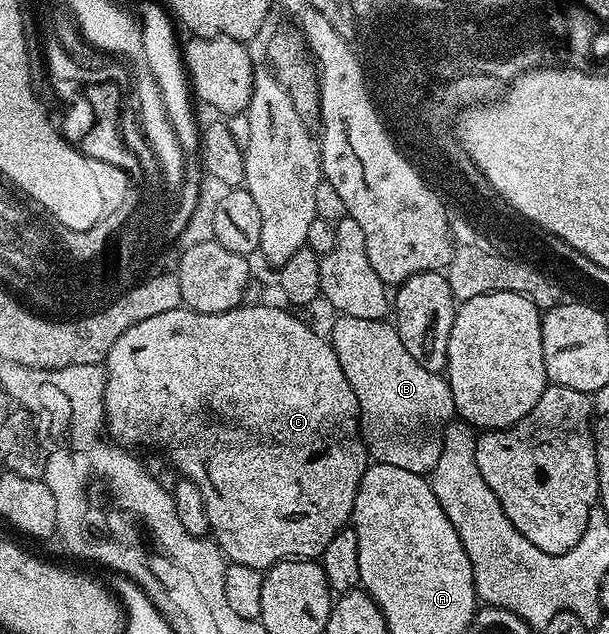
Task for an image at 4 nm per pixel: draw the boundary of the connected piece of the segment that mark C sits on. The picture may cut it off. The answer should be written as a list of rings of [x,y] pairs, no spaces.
[[[240,305],[234,307],[232,311],[225,313],[217,313],[210,315],[209,313],[201,313],[200,311],[188,311],[186,307],[178,307],[169,313],[157,313],[157,317],[149,317],[146,321],[137,321],[137,325],[133,325],[133,329],[125,329],[125,333],[121,333],[121,337],[117,337],[117,341],[113,345],[113,349],[109,349],[105,360],[105,370],[107,380],[105,381],[105,397],[103,398],[103,417],[105,426],[112,439],[116,443],[128,448],[145,447],[143,449],[154,449],[160,452],[164,459],[170,463],[171,467],[178,472],[182,478],[193,481],[197,485],[197,489],[201,489],[201,497],[205,501],[205,513],[209,513],[209,525],[211,526],[210,534],[213,536],[214,542],[218,543],[219,550],[230,562],[237,565],[249,565],[249,569],[257,569],[266,572],[267,568],[274,567],[276,563],[282,563],[285,559],[313,559],[318,560],[325,553],[325,545],[329,545],[329,541],[333,541],[333,537],[337,537],[337,533],[348,526],[351,510],[355,504],[357,497],[357,489],[359,482],[363,476],[364,469],[369,466],[369,456],[365,450],[365,439],[361,434],[361,416],[359,414],[359,402],[353,393],[353,389],[349,385],[349,381],[345,381],[345,373],[341,373],[341,361],[337,361],[337,353],[331,348],[330,342],[326,338],[323,339],[310,327],[307,323],[302,323],[295,315],[283,315],[283,311],[279,307],[247,307],[248,305]]]

